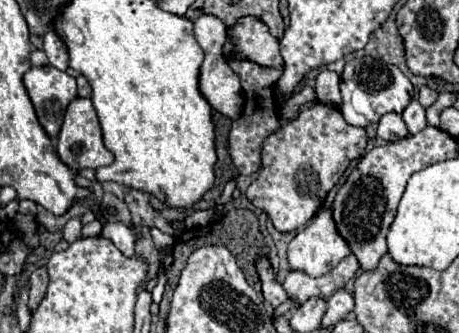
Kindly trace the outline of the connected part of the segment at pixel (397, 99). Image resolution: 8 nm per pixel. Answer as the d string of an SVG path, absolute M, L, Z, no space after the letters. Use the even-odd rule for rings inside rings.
M357 56L349 62L345 62L343 74L341 74L341 94L343 94L343 118L347 124L351 126L359 126L359 128L367 128L369 124L379 122L379 118L385 112L397 112L401 114L405 110L405 106L411 102L413 98L413 86L409 82L409 78L393 64L385 64L383 60L375 60L371 56ZM357 90L365 92L369 104L371 104L371 114L359 114L357 112Z

